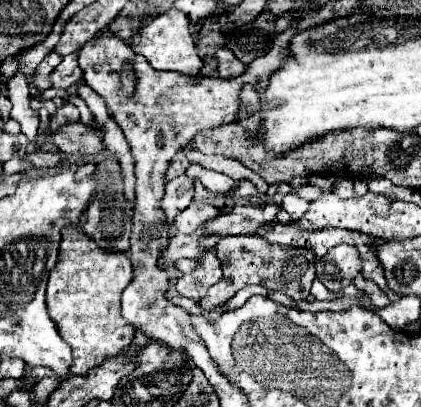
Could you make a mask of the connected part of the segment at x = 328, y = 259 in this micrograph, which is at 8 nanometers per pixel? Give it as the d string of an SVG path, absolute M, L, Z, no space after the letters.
M339 245L333 247L325 257L315 261L317 279L329 289L339 291L353 281L353 277L361 271L361 259L357 247Z

